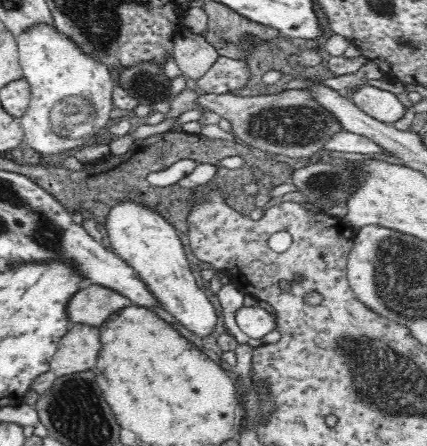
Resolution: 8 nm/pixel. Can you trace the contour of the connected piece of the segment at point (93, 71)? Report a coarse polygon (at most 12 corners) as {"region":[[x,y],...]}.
{"region":[[46,22],[16,36],[42,154],[89,145],[113,109],[110,68]]}

